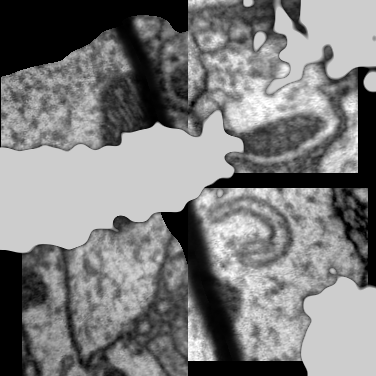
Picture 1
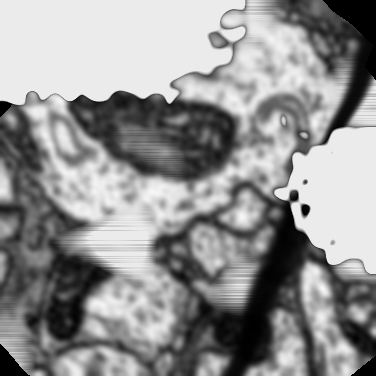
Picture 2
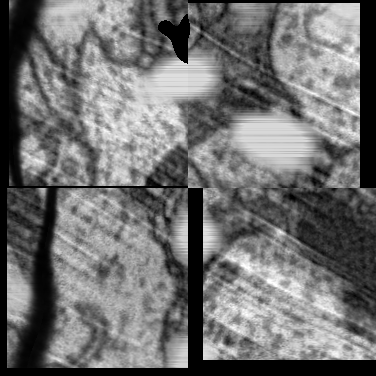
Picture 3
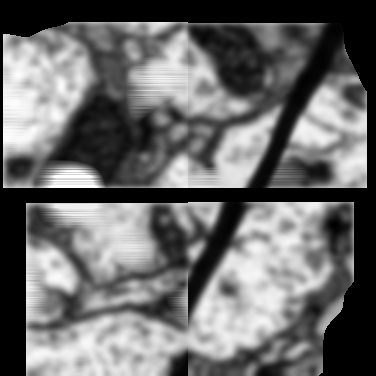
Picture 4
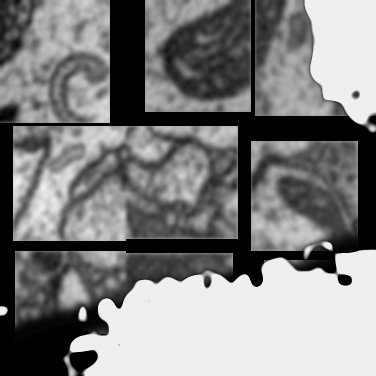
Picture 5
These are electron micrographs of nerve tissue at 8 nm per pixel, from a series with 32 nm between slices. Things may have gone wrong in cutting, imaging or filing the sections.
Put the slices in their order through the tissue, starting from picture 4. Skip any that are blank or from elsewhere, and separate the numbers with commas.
4, 3, 2, 5, 1

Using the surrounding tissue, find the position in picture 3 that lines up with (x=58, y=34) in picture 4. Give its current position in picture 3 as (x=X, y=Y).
(x=218, y=265)

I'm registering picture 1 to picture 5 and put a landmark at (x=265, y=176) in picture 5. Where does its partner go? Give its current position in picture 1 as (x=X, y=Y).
(x=330, y=112)

